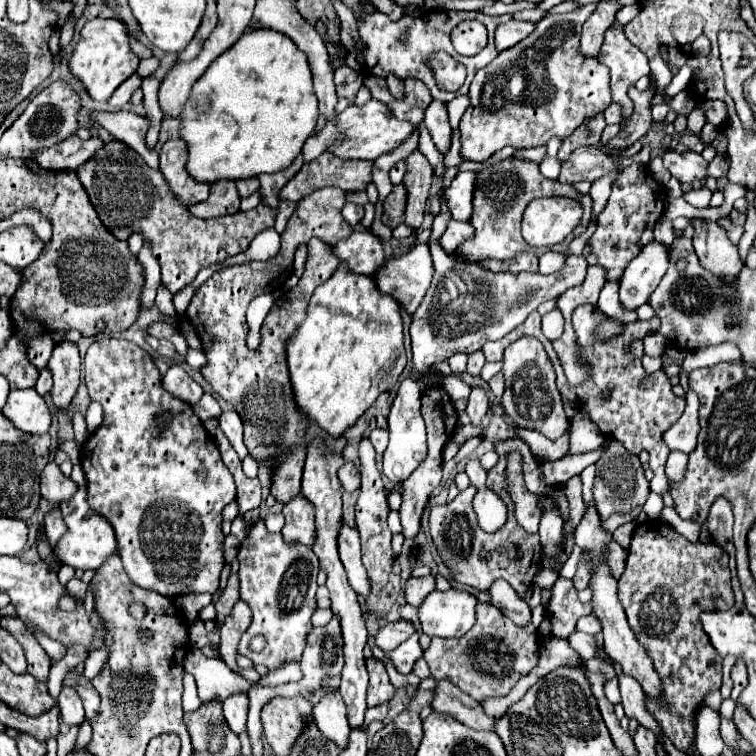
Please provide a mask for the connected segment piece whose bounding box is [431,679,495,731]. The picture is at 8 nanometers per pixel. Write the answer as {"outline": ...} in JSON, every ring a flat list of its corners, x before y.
{"outline":[[447,679,437,681,435,689,435,699,431,703,433,711,451,715,459,719,463,725,477,729,477,731,493,731,495,729,495,717,485,715,483,707,475,703,467,693,459,691,459,687,451,685]]}

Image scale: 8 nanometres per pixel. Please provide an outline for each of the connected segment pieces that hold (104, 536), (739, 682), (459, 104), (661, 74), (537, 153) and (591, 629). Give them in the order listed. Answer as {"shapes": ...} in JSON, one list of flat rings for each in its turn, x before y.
{"shapes":[[[73,465,73,473,71,473,73,483,77,483,79,491,67,499,67,503,61,503,61,511,63,511,63,521,67,525,67,533,59,539,59,543,55,545,53,553,57,555,57,559,63,565,69,565,73,569,97,569,103,565,103,561,113,555,117,551,117,541,115,541,115,533,111,529,111,523,107,523,107,519,103,519,101,515,97,515,89,505,87,505,87,481,83,475,81,465]],[[737,659,733,669,731,669,731,679,733,679,733,693,731,693,731,699,737,701,741,691,747,687,748,675,747,668,741,659]],[[463,95,463,97,457,97,455,101,449,101,447,103,447,111,449,111,449,121,451,121,451,127,453,131,459,127,459,121,465,113,465,109,469,107,469,95]],[[656,55,649,60,649,65,651,74,655,77,656,85,662,91,670,83,673,77,672,73,660,55]],[[545,146,533,147,517,151,515,157,523,157,525,159,529,159,531,161,535,161,535,163,540,164,541,161,544,159,546,153,547,149]],[[587,615,587,617,581,617,577,621,577,629,583,631,583,633,601,633,601,625,599,625,599,619,595,619,595,615]]]}

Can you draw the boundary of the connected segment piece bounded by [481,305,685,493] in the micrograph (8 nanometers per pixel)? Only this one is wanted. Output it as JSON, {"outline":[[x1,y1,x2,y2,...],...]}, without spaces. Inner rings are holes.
{"outline":[[579,305,575,311,573,311,573,329,577,334,577,343,583,347,584,351,580,352,581,357,586,357,586,361,591,365,591,379,587,383,581,383,581,385,569,385,565,373,563,373,563,367,561,367,561,361,551,345,551,341,547,337,543,337,543,331,541,331,541,315,537,311,533,311,525,323,517,329,513,329,509,335,505,335,503,339,499,341,487,341,483,345,483,353,485,353,485,359,487,361,501,361,503,357,503,351,509,343,513,343,515,339,523,337,523,335,533,335,537,337,553,367,555,367,555,373,559,375,559,393,567,399,571,399,573,403,577,403,583,411,589,411,591,419,597,423,599,431,605,435,605,437,613,437,617,441,621,441,625,445,625,449,633,455,639,455,641,451,647,451,649,453,649,467,653,469,653,479,651,479,651,491,653,493,663,493,669,489,667,485,667,475,665,475,665,463,667,463,667,457,669,457,669,447,665,445,663,441,663,433,683,415,683,409,685,409,685,399,681,397,675,397,673,391,671,391,671,383,669,383,669,377,663,373,663,371,657,371,653,375,649,375,643,367,641,367,641,359,637,359,633,353,629,353,629,347,635,339,643,339,647,334,655,332,660,326,659,317,655,316,647,321,635,321,635,323,625,323,623,327,623,333,615,339,611,339,611,343,601,343,595,335,593,335,593,329,595,329,595,321,599,319,605,319,605,315,595,307,595,305],[603,391,611,391,611,397,609,401,603,401,599,395]]}

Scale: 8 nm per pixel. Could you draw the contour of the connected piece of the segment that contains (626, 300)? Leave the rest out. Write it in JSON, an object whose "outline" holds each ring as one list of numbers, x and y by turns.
{"outline":[[653,241,641,249,641,253,625,269,619,281,619,299,625,309,635,311,647,303,649,295,659,285,669,267,669,247]]}

